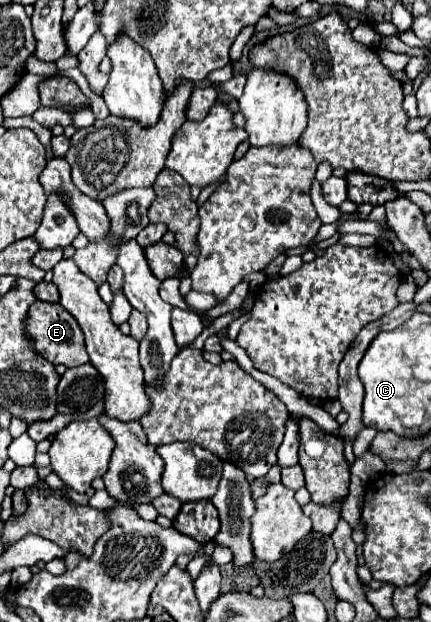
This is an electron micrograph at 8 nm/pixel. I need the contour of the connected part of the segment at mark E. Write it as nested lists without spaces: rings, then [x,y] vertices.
[[[37,300],[35,306],[29,308],[29,320],[27,320],[25,330],[35,340],[37,352],[43,354],[43,358],[47,358],[49,362],[65,364],[67,368],[81,366],[81,364],[89,362],[89,354],[85,350],[85,342],[83,342],[83,332],[79,328],[77,320],[61,304]]]

